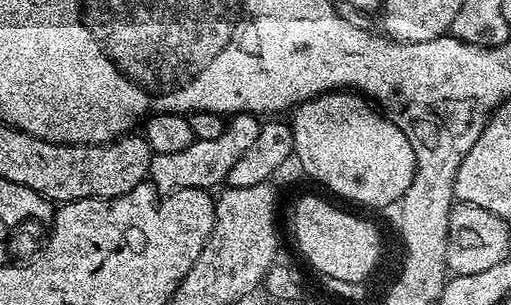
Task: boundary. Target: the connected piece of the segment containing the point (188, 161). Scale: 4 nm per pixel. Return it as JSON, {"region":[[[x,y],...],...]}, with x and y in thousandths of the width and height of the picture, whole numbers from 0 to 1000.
{"region":[[[466,370],[440,407],[427,456],[378,456],[372,482],[362,482],[358,495],[339,495],[327,508],[299,502],[290,593],[303,607],[315,636],[339,633],[344,620],[415,626],[421,623],[421,607],[436,610],[446,590],[450,557],[458,551],[458,534],[466,534],[466,521],[474,521],[477,498],[495,475],[511,407],[511,387],[503,374]]]}

